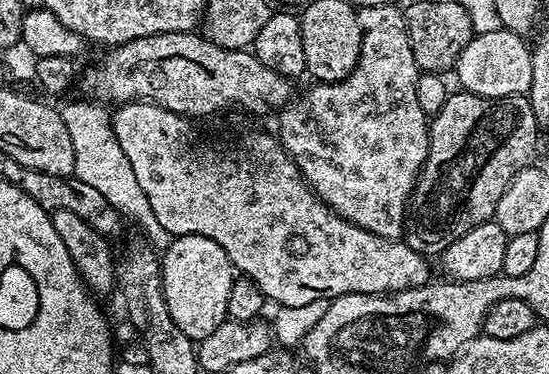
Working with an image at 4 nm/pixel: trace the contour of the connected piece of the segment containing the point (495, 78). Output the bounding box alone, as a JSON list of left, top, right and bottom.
[454,28,532,97]

